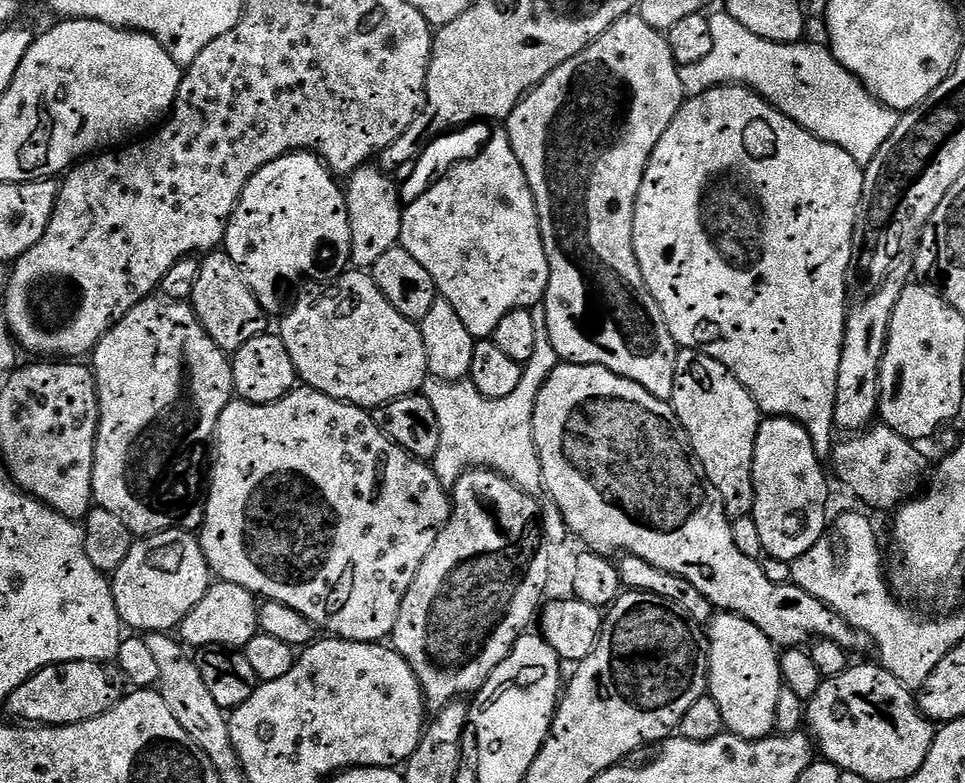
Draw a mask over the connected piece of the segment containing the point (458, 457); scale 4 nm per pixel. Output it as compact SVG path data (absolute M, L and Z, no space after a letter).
M536 303L529 309L533 325L537 331L534 346L534 358L524 365L522 382L510 398L491 400L473 386L471 380L438 380L429 378L424 381L422 394L434 406L438 414L438 454L430 462L438 478L445 486L455 486L463 472L471 468L491 468L514 482L524 492L539 493L544 487L542 462L532 433L534 406L546 378L556 369L558 357L550 342L546 326L546 306Z

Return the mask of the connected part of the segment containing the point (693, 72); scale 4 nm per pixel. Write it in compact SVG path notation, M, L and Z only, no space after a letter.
M717 10L716 13L708 16L708 21L710 22L710 35L714 37L714 47L710 49L710 54L706 54L706 58L702 58L702 62L694 66L680 68L682 86L688 96L697 96L721 86L751 88L757 96L763 96L773 108L786 113L791 120L798 122L798 126L822 138L822 142L830 142L846 150L846 154L850 154L850 158L854 158L854 162L858 162L861 166L867 166L874 158L874 154L878 154L882 142L886 142L886 138L894 134L901 113L886 107L885 104L873 98L864 89L864 84L860 79L850 74L850 70L846 70L846 66L842 66L831 54L804 56L800 60L800 65L792 68L791 62L783 60L780 56L763 56L766 42L757 36L747 35L742 22L734 22L734 18L730 18L728 12Z

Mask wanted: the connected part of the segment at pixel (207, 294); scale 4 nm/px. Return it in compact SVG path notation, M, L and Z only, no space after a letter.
M223 250L213 251L200 260L198 282L194 282L194 294L190 303L209 338L229 354L246 346L250 338L265 331L266 313L262 310L258 298L254 298L238 266Z

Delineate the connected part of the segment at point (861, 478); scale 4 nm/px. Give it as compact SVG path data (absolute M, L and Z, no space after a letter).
M877 423L867 430L849 435L833 447L830 463L836 476L865 504L865 509L877 508L891 513L921 491L928 464L913 441L894 434L886 425Z

